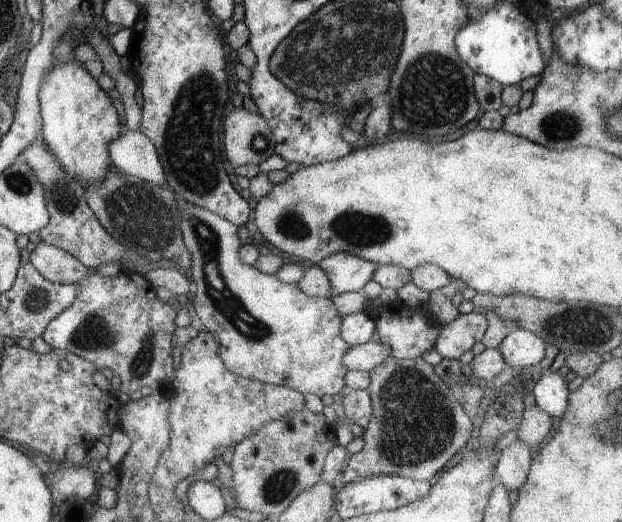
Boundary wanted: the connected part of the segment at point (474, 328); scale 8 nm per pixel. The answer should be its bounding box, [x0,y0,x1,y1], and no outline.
[434,310,489,360]

